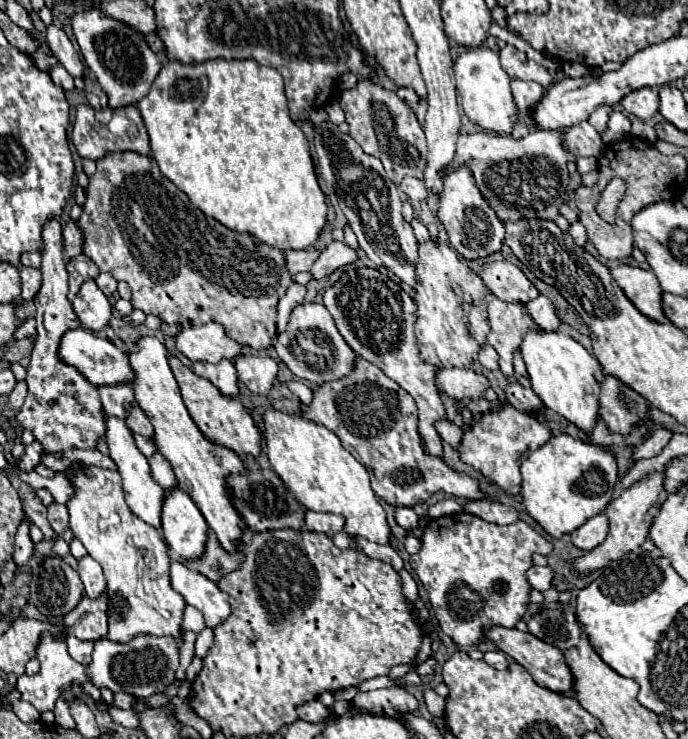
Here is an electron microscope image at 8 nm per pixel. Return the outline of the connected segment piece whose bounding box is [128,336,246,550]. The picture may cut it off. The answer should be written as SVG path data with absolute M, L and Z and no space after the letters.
M140 338L136 342L136 350L128 352L128 364L134 370L134 378L130 380L130 384L134 388L136 404L150 418L154 426L154 442L158 446L158 452L172 464L172 470L178 478L178 488L190 494L190 498L206 518L208 526L216 532L224 550L236 550L236 544L244 534L244 524L232 506L224 478L232 472L244 472L244 462L232 450L208 442L198 426L192 422L170 370L168 350L158 338Z

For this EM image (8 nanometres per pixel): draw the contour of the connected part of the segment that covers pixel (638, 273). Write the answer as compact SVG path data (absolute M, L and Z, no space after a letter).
M620 264L612 268L612 278L624 290L628 300L648 318L656 322L668 322L662 314L662 288L650 270L638 266Z

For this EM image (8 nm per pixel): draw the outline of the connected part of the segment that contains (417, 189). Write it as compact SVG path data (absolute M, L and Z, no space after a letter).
M406 176L402 180L400 190L408 196L408 200L426 200L426 196L428 196L428 192L424 188L424 182L418 180L418 178L410 178L410 176Z

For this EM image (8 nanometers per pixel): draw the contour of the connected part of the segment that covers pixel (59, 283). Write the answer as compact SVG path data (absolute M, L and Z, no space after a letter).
M50 218L42 226L42 288L34 296L36 322L38 322L38 340L32 350L30 366L26 368L28 376L28 396L20 408L16 420L34 432L36 440L42 442L44 452L58 452L68 448L94 448L98 438L104 434L104 412L98 398L98 388L90 386L82 374L72 366L58 362L58 338L66 330L78 328L80 322L68 302L68 272L64 264L64 246L62 246L62 226L58 218Z

